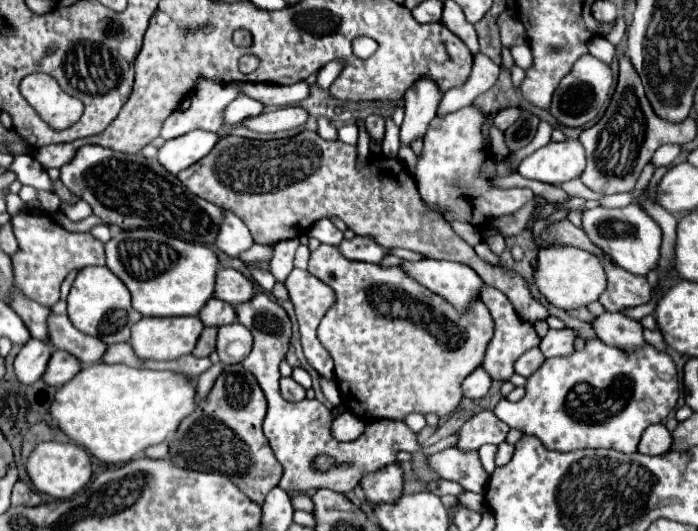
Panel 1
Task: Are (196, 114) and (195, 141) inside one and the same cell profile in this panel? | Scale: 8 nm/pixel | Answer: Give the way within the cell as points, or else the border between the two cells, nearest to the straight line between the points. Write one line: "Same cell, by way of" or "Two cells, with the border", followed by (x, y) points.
Two cells, with the border (162, 141), (172, 140), (172, 138), (178, 138), (178, 136), (183, 136), (184, 134), (189, 134), (193, 131), (206, 131), (222, 134)

